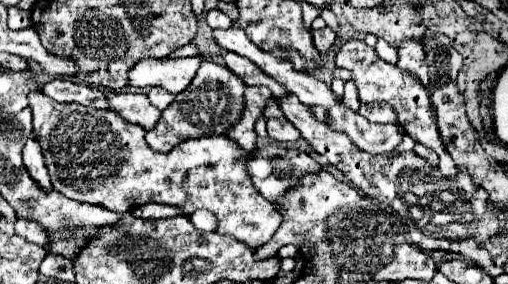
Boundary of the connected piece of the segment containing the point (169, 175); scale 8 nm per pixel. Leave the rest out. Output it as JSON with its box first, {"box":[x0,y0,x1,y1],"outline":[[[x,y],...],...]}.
{"box":[30,91,282,247],"outline":[[[42,91],[30,93],[30,109],[34,115],[34,133],[42,145],[42,155],[50,171],[52,187],[68,199],[102,205],[122,213],[132,211],[134,207],[148,201],[178,205],[186,215],[192,215],[196,209],[204,207],[216,215],[220,235],[234,237],[236,241],[242,241],[250,247],[268,243],[282,223],[280,209],[258,193],[250,181],[250,175],[246,173],[246,161],[250,155],[228,137],[190,139],[182,141],[182,145],[176,145],[170,153],[154,153],[154,149],[146,145],[146,129],[122,119],[114,111],[86,109],[74,103],[50,101],[50,97],[46,97]]]}

